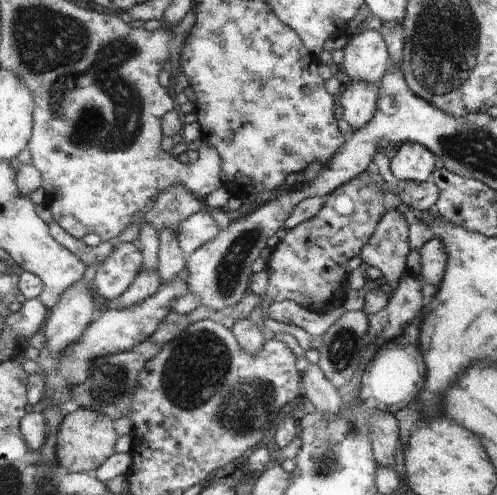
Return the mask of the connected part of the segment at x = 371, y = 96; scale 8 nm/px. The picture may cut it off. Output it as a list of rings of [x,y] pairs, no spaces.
[[[347,81],[338,97],[344,110],[343,122],[348,123],[353,131],[365,128],[375,119],[379,98],[380,89],[375,84]]]

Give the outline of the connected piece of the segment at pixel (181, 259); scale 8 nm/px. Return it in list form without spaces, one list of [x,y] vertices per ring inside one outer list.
[[[175,230],[158,231],[160,238],[159,276],[162,284],[173,284],[186,268],[187,253],[181,248]]]

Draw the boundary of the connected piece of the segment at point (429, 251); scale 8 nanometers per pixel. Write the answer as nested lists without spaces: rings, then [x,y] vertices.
[[[435,237],[421,248],[421,273],[427,282],[435,285],[437,288],[442,284],[448,269],[449,254],[441,238]]]

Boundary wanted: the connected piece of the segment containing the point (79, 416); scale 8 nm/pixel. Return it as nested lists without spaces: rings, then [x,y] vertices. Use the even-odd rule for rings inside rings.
[[[79,407],[67,413],[65,420],[61,422],[56,438],[57,462],[60,467],[70,473],[86,473],[89,470],[97,470],[115,454],[115,444],[119,437],[113,428],[113,418],[89,408]]]

